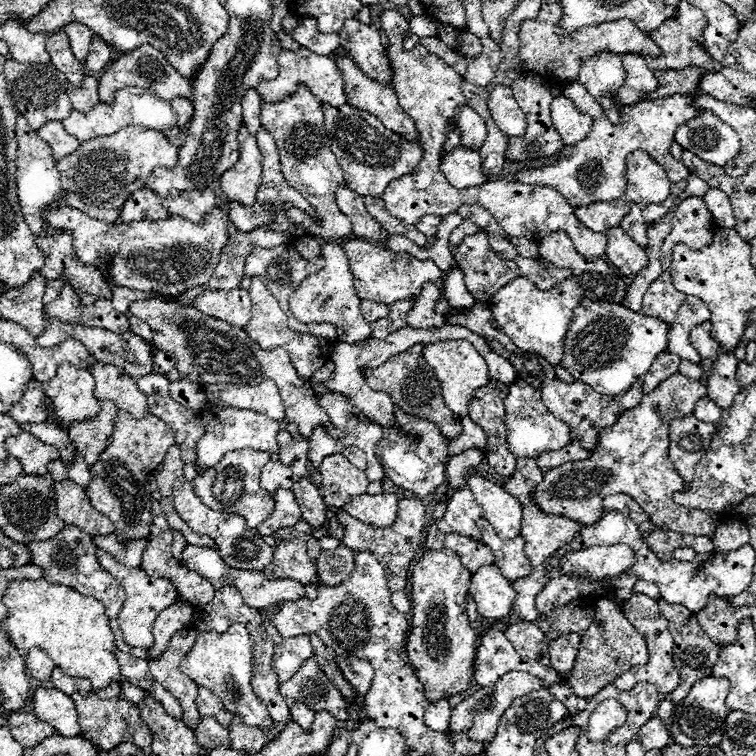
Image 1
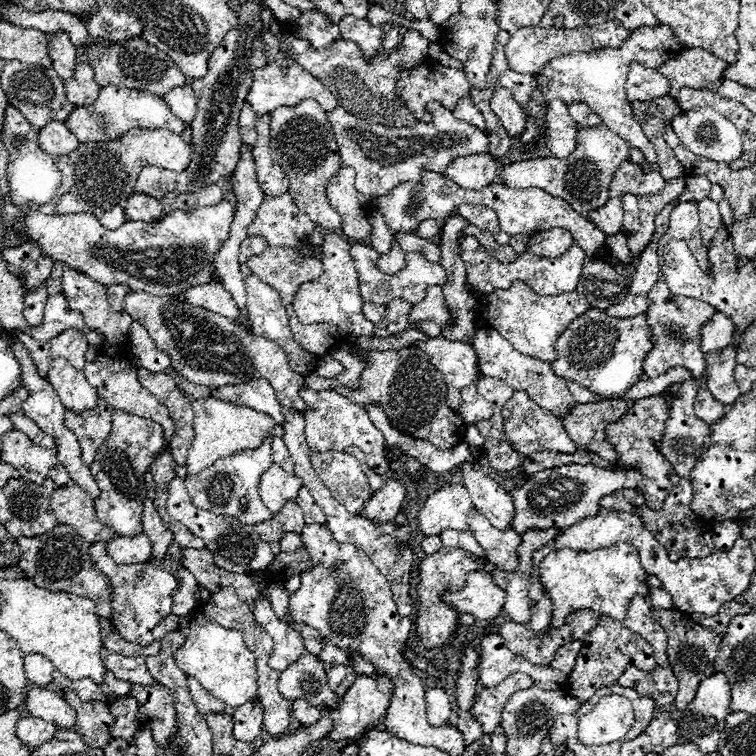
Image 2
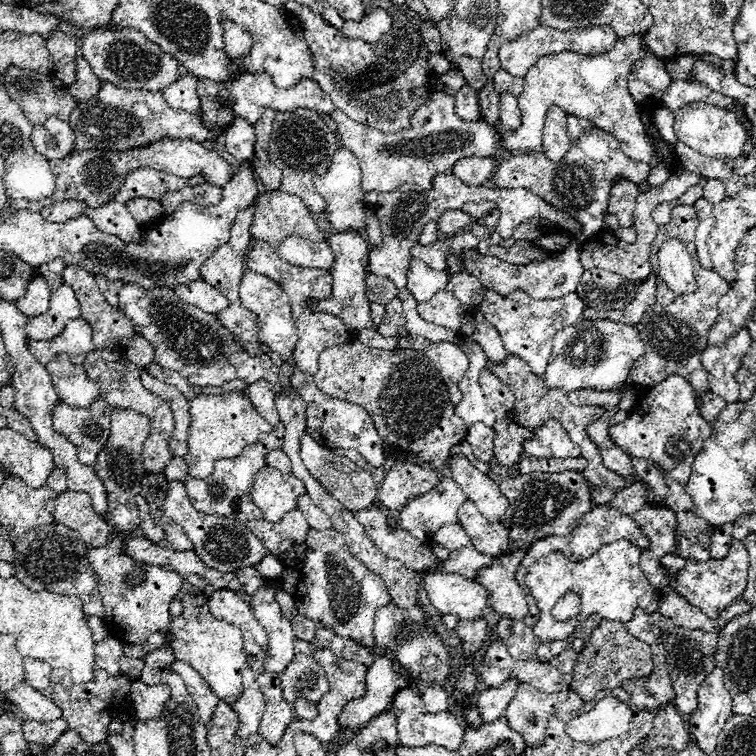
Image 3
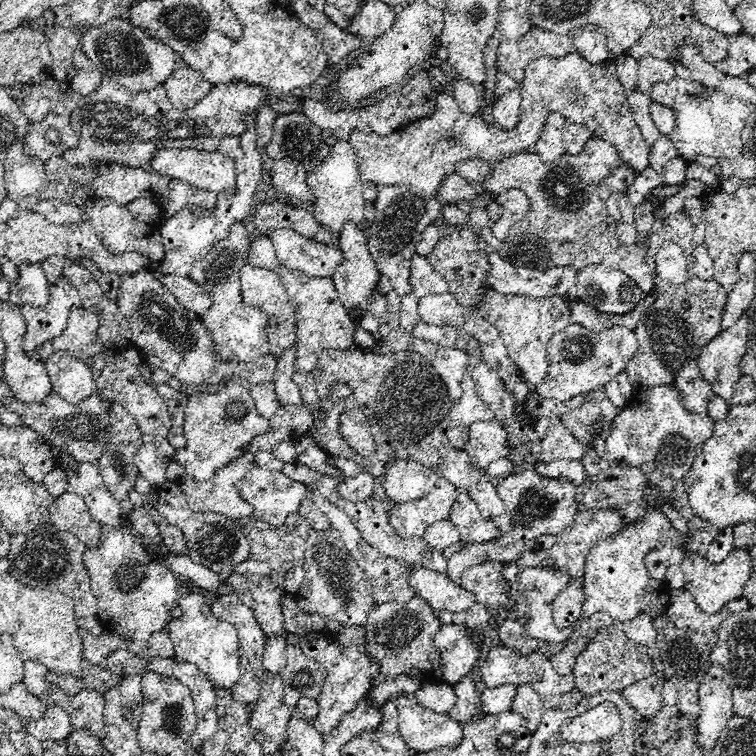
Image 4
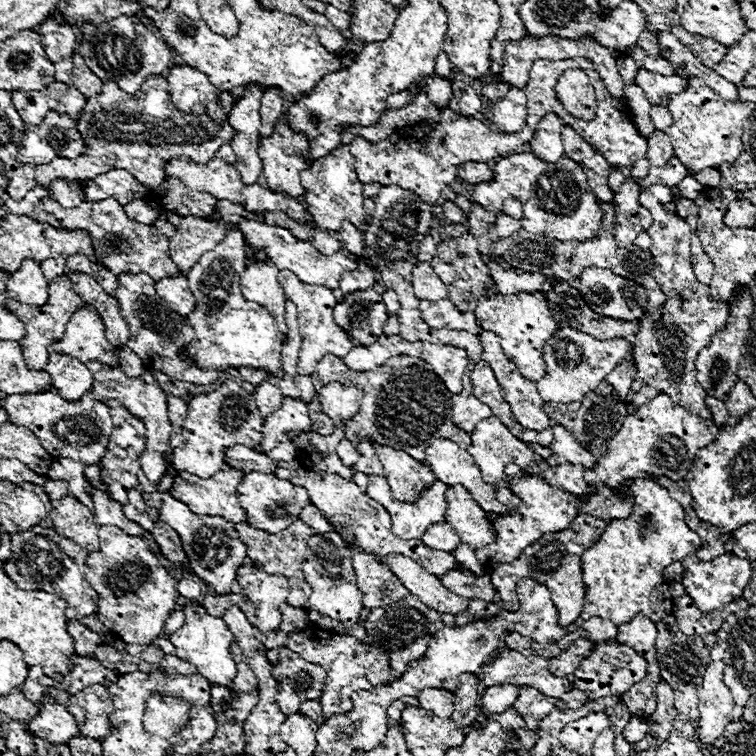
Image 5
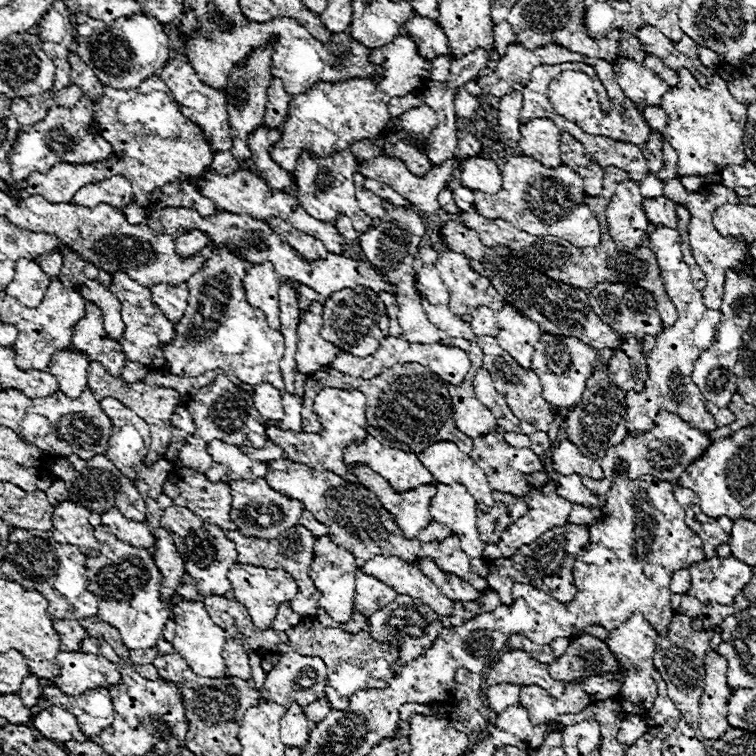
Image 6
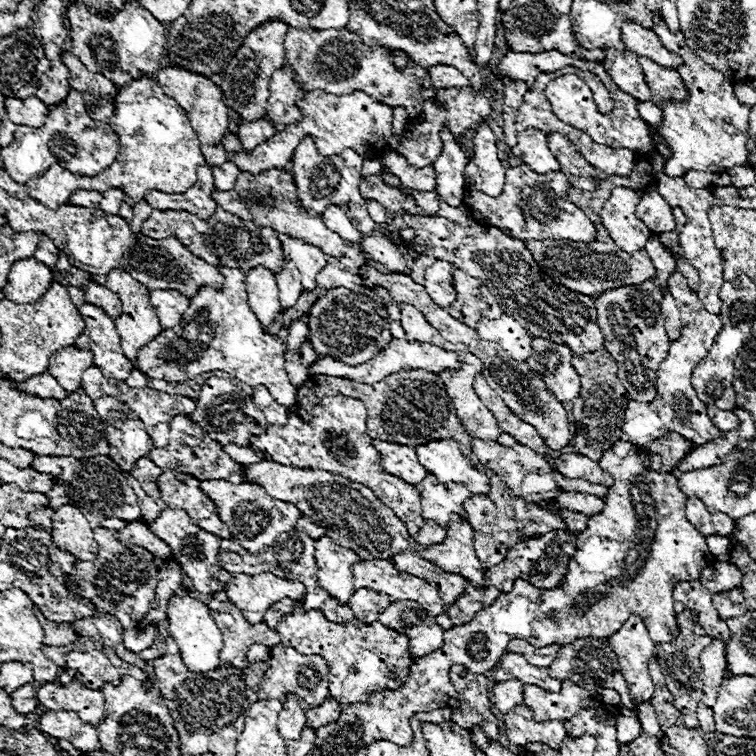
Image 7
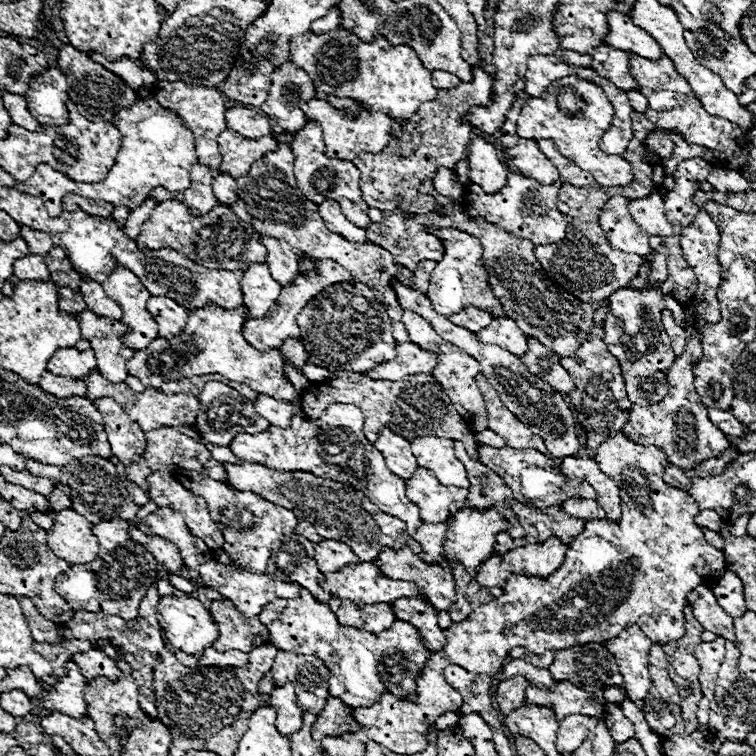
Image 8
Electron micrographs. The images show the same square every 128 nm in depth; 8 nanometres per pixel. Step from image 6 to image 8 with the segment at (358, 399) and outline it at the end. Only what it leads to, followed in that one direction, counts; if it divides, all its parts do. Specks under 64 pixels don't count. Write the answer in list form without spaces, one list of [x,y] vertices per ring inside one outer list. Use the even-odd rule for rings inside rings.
[[[338,402],[338,404],[328,406],[318,420],[308,420],[308,418],[302,418],[302,416],[296,414],[296,418],[292,418],[292,426],[288,430],[280,430],[278,426],[270,426],[268,430],[260,432],[258,436],[242,432],[234,438],[230,448],[238,458],[250,463],[272,466],[272,470],[304,470],[304,472],[312,472],[320,478],[332,478],[336,482],[350,484],[354,490],[364,492],[370,498],[370,502],[380,506],[380,510],[384,510],[386,514],[392,514],[392,516],[400,518],[402,522],[406,522],[406,532],[408,532],[408,536],[412,536],[418,530],[418,526],[422,524],[422,520],[418,516],[418,506],[414,502],[408,502],[404,482],[386,468],[384,456],[372,446],[372,442],[368,442],[364,438],[362,428],[364,428],[364,412],[358,406]]]

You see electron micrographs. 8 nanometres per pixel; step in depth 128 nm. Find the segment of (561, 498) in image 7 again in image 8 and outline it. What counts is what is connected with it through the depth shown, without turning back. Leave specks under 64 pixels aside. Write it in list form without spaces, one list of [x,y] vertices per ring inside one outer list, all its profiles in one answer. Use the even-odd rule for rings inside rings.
[[[568,498],[566,502],[562,502],[560,508],[566,514],[570,514],[574,518],[582,518],[582,520],[596,520],[596,518],[604,518],[606,516],[606,512],[600,508],[600,504],[596,500]]]

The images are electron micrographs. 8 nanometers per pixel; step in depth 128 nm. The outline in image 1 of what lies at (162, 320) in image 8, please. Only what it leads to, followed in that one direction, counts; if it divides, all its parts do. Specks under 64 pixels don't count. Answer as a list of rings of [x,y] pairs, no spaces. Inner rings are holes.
[[[206,290],[192,302],[200,312],[230,322],[236,328],[244,328],[252,316],[248,290]]]

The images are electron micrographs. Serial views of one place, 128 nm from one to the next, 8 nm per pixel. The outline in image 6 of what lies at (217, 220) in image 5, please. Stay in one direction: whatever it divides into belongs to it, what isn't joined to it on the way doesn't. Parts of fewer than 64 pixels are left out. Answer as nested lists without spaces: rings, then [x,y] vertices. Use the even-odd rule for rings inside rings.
[[[190,230],[176,238],[176,252],[180,254],[180,258],[188,258],[188,254],[204,252],[210,246],[212,246],[212,242],[210,242],[208,234],[204,234],[202,230]]]

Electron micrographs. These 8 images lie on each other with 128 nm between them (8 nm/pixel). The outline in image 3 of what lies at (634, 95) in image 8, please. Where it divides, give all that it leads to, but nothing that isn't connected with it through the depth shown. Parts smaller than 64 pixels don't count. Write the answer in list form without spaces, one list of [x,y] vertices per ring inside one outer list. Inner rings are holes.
[[[658,108],[654,112],[654,124],[656,124],[660,136],[666,142],[670,142],[670,144],[676,144],[678,142],[676,134],[674,134],[674,116],[672,116],[672,112],[668,108]]]

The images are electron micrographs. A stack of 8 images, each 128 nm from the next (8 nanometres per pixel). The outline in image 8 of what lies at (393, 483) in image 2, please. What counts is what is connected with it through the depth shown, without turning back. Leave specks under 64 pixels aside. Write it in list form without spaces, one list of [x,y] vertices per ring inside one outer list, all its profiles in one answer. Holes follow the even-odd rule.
[[[380,430],[380,438],[374,442],[374,446],[384,454],[388,470],[392,470],[392,474],[398,478],[408,480],[418,470],[416,456],[412,454],[410,442],[406,438],[396,436],[390,430]]]

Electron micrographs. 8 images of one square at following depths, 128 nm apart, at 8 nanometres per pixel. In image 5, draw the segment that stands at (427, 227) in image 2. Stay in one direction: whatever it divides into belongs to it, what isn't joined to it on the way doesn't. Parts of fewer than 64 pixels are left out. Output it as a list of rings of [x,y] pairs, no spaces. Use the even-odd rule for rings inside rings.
[[[426,234],[424,240],[420,242],[420,252],[416,258],[422,262],[430,262],[434,258],[434,254],[436,254],[436,238],[432,234]]]

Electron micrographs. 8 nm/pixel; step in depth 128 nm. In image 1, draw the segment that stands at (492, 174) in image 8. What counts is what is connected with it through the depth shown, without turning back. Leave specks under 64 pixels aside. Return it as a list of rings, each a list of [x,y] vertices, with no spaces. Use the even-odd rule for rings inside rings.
[[[460,146],[442,156],[440,170],[446,174],[446,180],[456,188],[470,188],[488,182],[488,176],[482,172],[480,154]]]

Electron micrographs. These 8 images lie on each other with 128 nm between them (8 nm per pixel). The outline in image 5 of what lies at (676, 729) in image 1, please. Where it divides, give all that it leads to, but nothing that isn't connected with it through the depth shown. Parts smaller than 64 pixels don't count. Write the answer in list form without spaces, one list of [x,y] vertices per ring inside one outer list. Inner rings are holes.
[[[710,662],[704,674],[704,682],[698,688],[698,740],[702,744],[712,744],[722,736],[724,728],[734,718],[734,700],[730,688],[722,682],[724,662]]]

